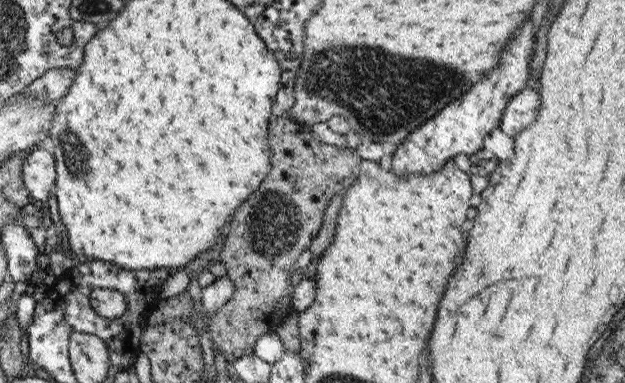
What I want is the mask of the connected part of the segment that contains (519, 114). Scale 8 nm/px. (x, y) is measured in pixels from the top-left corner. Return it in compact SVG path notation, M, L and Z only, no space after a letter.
M526 87L505 105L499 127L507 136L513 137L517 131L533 122L539 109L541 109L540 90Z

